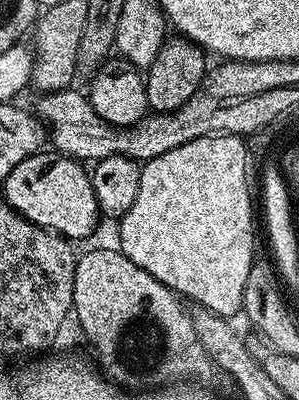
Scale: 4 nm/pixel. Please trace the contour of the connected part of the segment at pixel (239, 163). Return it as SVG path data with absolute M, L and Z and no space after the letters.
M221 133L219 135L213 135L210 137L199 137L194 139L190 143L182 143L182 147L174 147L174 151L166 151L166 155L158 155L158 159L150 159L143 162L140 171L140 182L138 183L138 199L134 199L134 207L130 207L130 211L126 211L124 217L119 218L118 225L120 225L120 242L118 242L118 248L120 252L124 253L130 259L130 263L138 263L138 267L142 267L142 271L146 271L150 275L154 275L154 279L158 279L166 288L171 289L173 293L179 295L181 298L187 299L189 302L197 301L195 304L202 309L208 309L211 313L216 313L220 317L227 317L229 319L235 318L235 313L239 314L244 308L244 292L246 291L246 275L250 275L250 267L256 253L256 229L252 226L252 196L254 196L253 190L248 187L246 181L246 159L248 157L247 144L243 136L235 133Z

